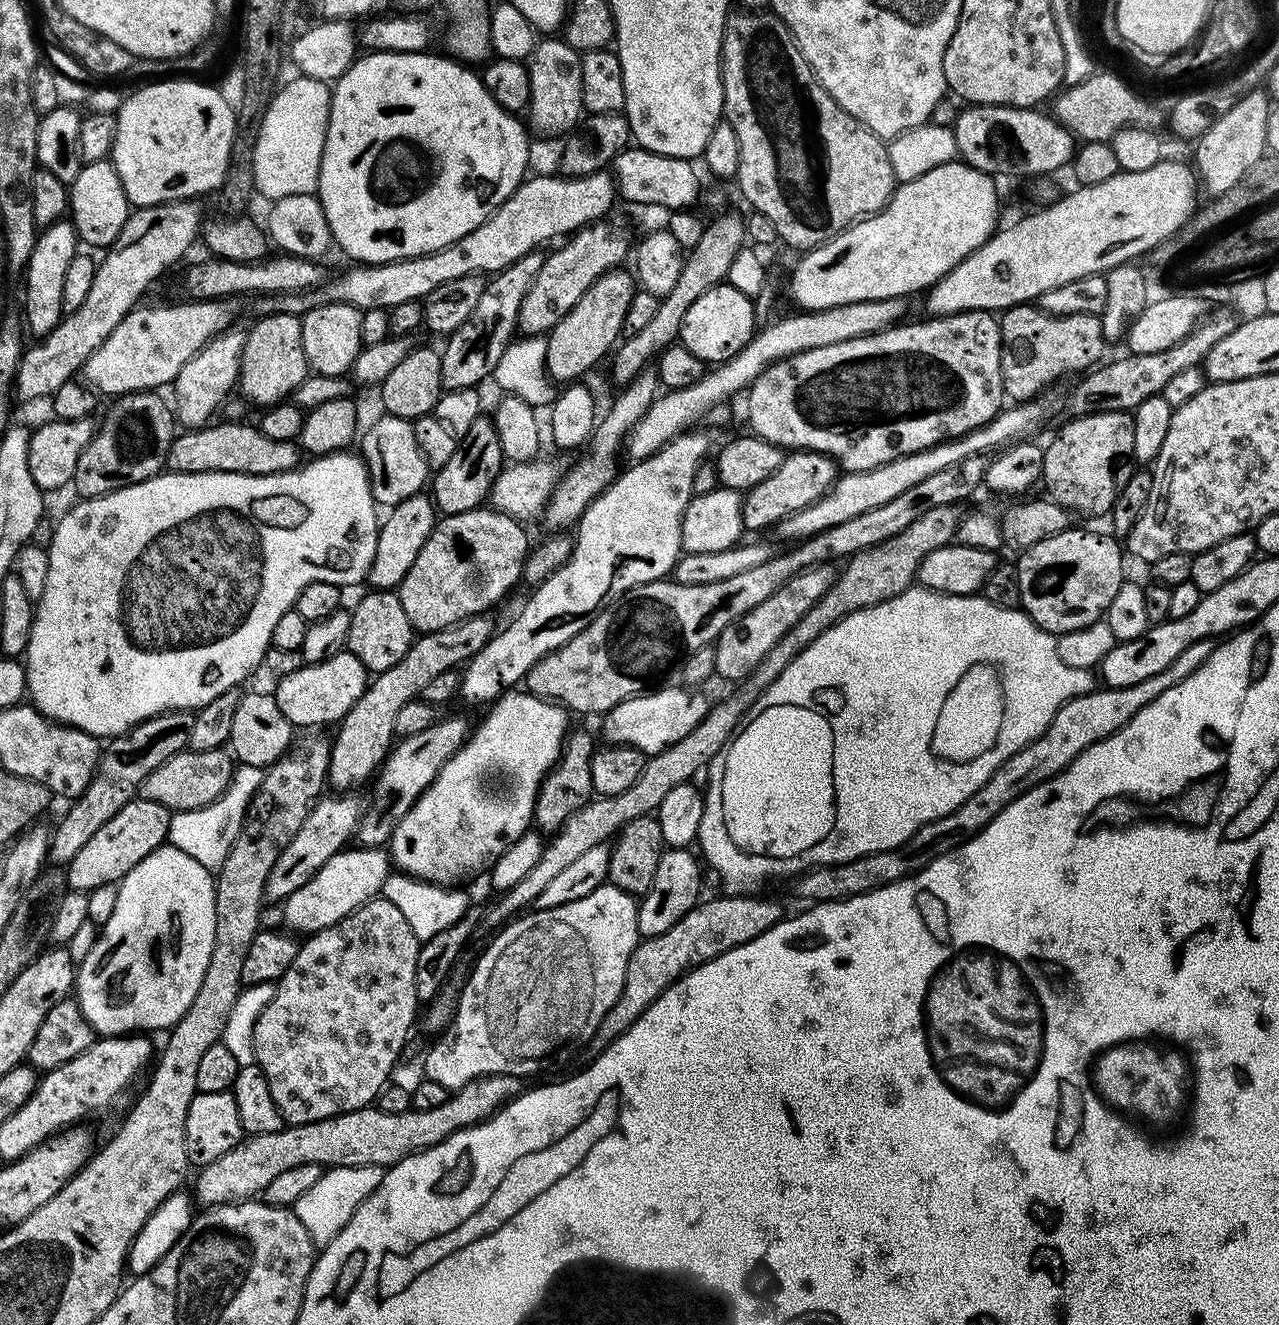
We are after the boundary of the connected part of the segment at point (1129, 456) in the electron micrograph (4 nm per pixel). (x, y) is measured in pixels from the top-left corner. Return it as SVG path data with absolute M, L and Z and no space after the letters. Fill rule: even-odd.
M1091 412L1089 416L1069 419L1069 424L1064 424L1060 428L1060 433L1053 438L1044 448L1044 474L1042 477L1043 487L1048 487L1047 495L1058 506L1062 506L1073 517L1076 516L1104 516L1111 513L1114 502L1118 498L1120 491L1126 486L1134 471L1134 422L1132 412Z

